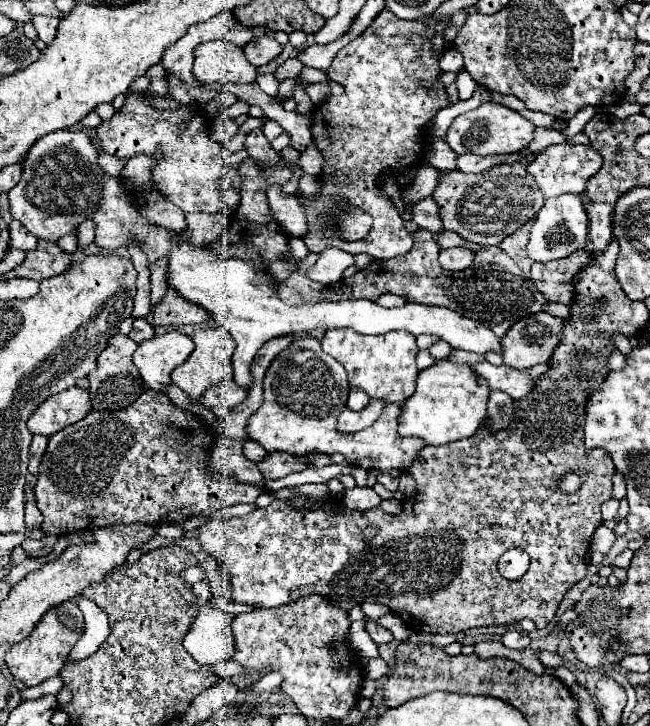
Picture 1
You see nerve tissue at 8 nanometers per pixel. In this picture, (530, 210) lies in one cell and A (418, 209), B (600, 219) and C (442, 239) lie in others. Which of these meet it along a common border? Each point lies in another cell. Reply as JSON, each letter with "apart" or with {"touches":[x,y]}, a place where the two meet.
{"A":{"touches":[437,211]},"B":"apart","C":{"touches":[461,237]}}

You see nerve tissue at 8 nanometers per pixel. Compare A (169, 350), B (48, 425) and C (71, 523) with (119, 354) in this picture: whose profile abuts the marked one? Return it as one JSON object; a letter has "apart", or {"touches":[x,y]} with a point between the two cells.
{"A":{"touches":[136,366]},"B":{"touches":[90,399]},"C":{"touches":[121,409]}}

